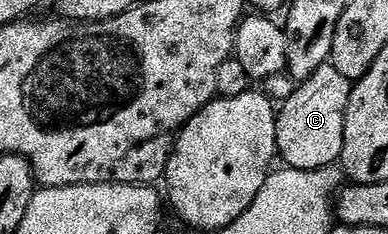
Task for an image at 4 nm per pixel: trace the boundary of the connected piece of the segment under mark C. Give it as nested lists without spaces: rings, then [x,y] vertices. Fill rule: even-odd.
[[[329,63],[316,75],[297,86],[298,90],[277,110],[277,156],[292,169],[329,169],[342,156],[346,108],[350,102],[352,83]]]

